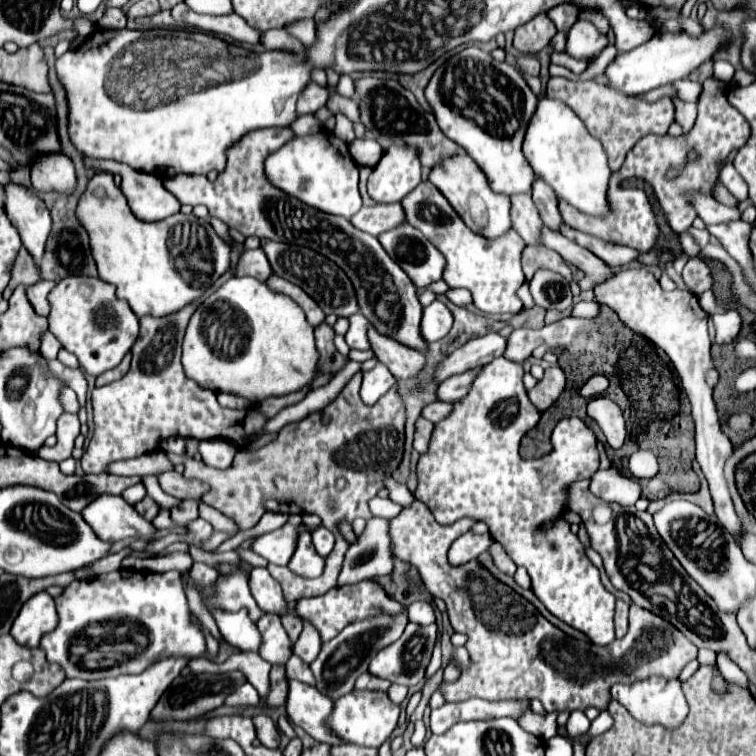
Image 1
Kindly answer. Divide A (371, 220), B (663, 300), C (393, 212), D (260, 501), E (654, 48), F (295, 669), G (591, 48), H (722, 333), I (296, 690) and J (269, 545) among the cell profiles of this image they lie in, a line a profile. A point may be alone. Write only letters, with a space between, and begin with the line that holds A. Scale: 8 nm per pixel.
A C
B
D
E
F
G
H
I
J

